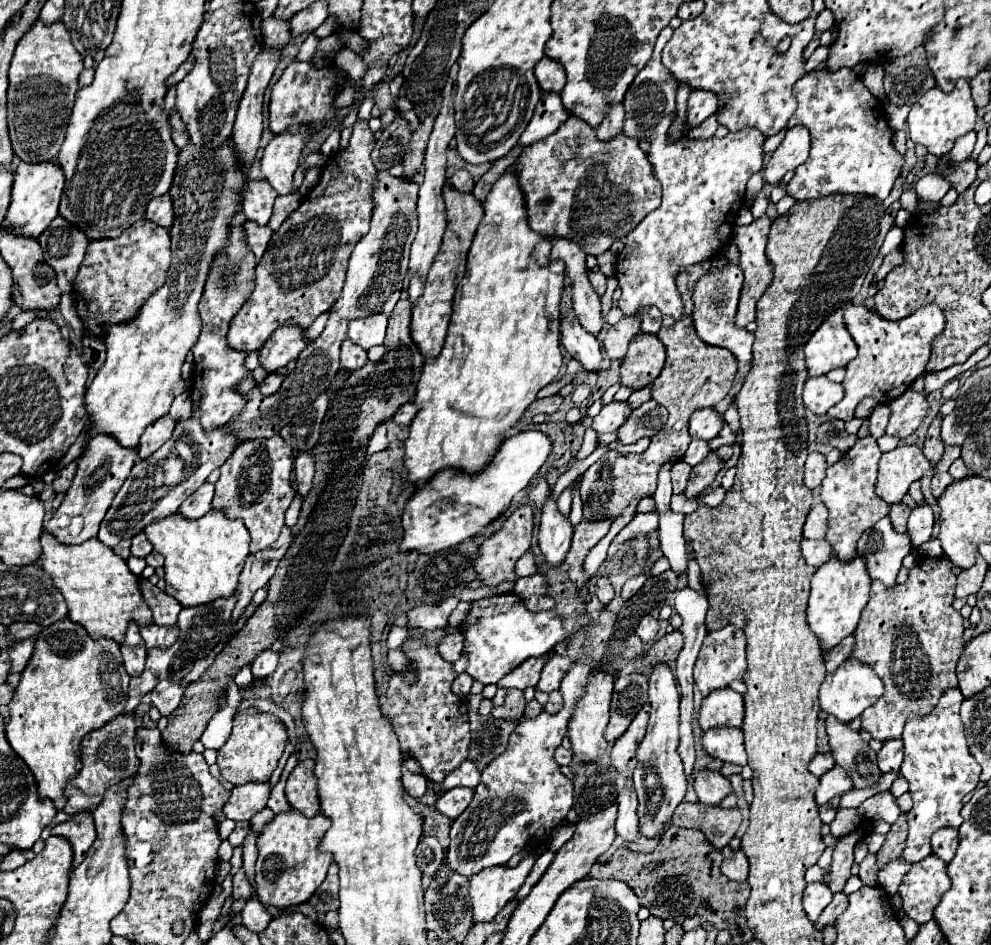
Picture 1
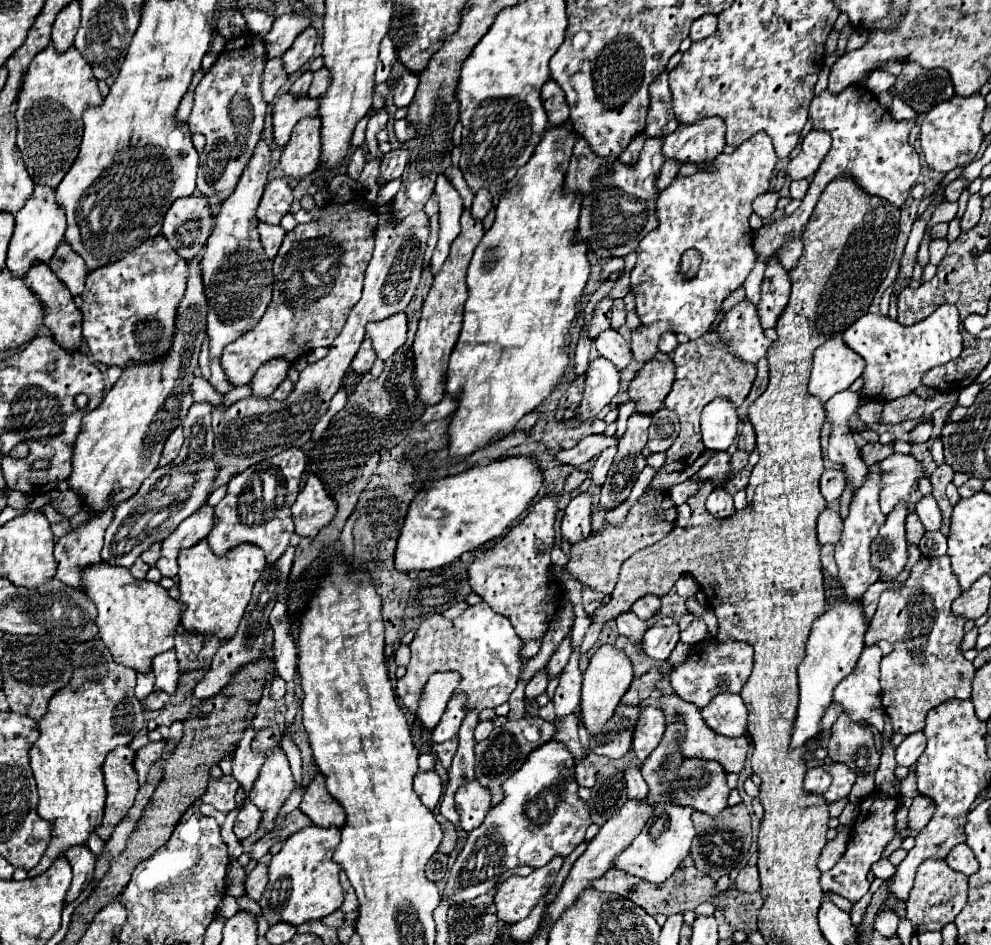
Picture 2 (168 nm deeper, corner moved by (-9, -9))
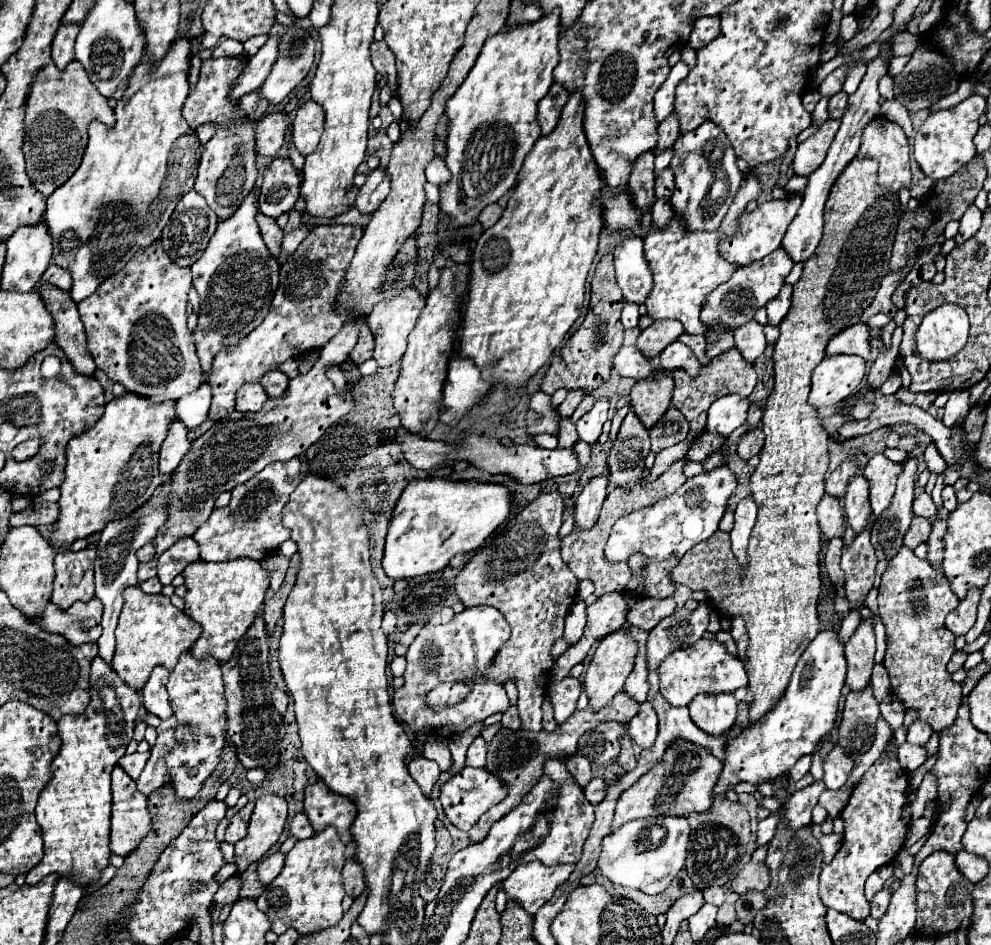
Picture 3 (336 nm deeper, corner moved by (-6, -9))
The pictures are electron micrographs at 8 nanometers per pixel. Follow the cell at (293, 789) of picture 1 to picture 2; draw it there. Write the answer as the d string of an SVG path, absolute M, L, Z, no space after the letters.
M324 774L314 776L314 780L304 788L300 810L316 826L338 826L338 828L342 828L342 824L346 820L342 806L326 790Z

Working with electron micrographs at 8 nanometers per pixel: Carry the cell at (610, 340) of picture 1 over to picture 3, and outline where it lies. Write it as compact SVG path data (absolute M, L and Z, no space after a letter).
M655 320L649 328L645 328L639 334L637 348L643 352L643 356L655 358L681 334L683 334L683 324L679 320Z

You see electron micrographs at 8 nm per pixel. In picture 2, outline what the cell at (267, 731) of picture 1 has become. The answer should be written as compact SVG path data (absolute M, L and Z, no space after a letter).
M270 728L258 730L258 732L256 732L256 738L254 738L252 744L250 744L250 748L252 748L252 752L262 752L262 754L266 754L266 760L264 760L264 764L262 764L262 768L260 768L260 772L258 772L258 778L256 778L256 782L254 782L254 786L252 786L252 790L250 790L250 794L248 794L248 800L254 802L254 804L260 808L260 812L262 812L262 824L260 824L260 826L262 826L266 832L270 832L270 830L272 830L272 824L274 824L274 818L276 818L276 814L278 814L278 810L280 810L280 806L284 804L284 800L288 798L288 794L290 794L292 788L294 788L294 778L292 778L292 772L290 772L290 766L288 766L288 758L286 758L284 750L280 748L280 744L278 744L278 740L274 738L274 734L272 734Z

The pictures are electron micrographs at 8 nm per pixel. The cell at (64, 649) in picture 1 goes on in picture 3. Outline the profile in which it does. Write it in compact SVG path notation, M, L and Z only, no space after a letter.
M99 656L93 660L91 666L91 702L85 714L81 716L63 716L57 726L59 726L59 736L63 740L61 750L57 758L53 760L53 780L47 784L45 792L41 792L39 802L37 802L37 822L43 830L43 840L45 840L45 856L37 868L33 868L27 874L27 884L37 884L41 882L47 874L57 874L57 876L73 876L81 888L87 888L93 882L99 882L101 870L109 866L111 858L111 848L109 848L109 832L111 832L111 772L117 766L117 760L125 754L127 744L133 740L133 728L135 728L135 718L139 714L139 694L137 690L125 686L125 682L119 680L117 672L113 672Z

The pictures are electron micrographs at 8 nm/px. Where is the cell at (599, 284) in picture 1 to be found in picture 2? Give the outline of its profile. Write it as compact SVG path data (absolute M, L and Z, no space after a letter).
M614 300L614 304L612 304L612 310L610 310L610 314L612 314L612 328L616 330L616 328L620 328L622 324L624 324L624 318L626 318L626 308L624 308L624 302L622 300Z

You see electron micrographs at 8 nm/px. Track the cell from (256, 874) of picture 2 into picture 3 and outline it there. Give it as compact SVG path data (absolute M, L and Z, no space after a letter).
M275 852L275 854L267 856L265 860L259 862L259 868L257 868L259 880L263 884L271 884L279 876L279 872L283 870L283 866L285 866L285 854L283 852Z

